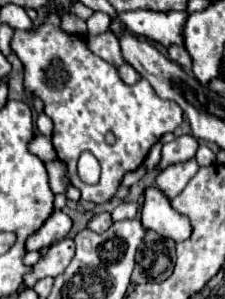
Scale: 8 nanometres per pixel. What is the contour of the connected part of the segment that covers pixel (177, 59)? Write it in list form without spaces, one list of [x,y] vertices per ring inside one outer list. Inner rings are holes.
[[[170,45],[168,49],[168,57],[174,61],[174,63],[178,63],[178,65],[182,65],[182,67],[192,67],[192,57],[188,57],[188,51],[184,49],[184,47],[180,47],[180,45]]]

